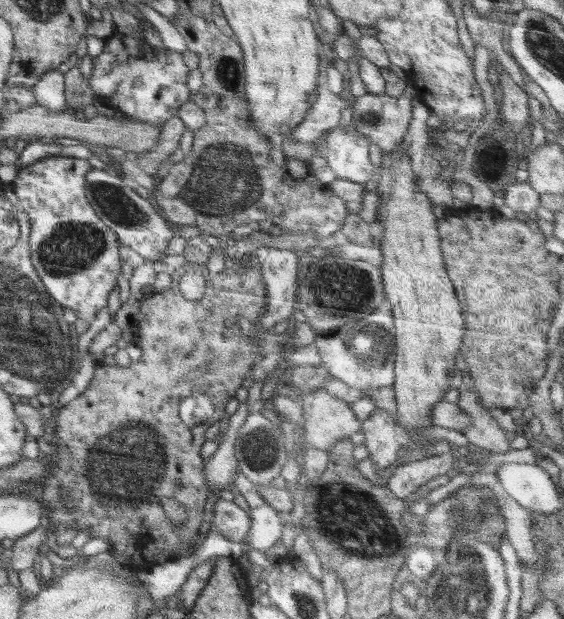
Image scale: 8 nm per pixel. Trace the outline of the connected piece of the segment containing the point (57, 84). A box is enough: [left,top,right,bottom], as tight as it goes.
[32,70,66,113]

